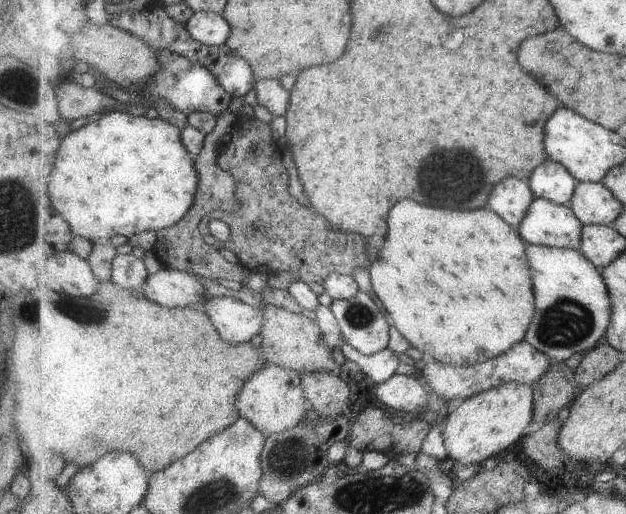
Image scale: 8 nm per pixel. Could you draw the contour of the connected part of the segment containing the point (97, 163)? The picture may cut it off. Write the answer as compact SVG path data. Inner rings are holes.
M130 108L125 112L113 110L104 113L99 119L83 121L76 125L66 127L61 142L61 149L57 152L57 159L54 163L53 179L49 184L53 207L65 217L67 223L70 223L74 235L88 239L93 244L108 241L111 237L115 237L115 235L123 235L130 239L134 235L137 235L137 233L141 233L141 231L147 231L149 229L159 231L159 229L173 227L192 210L193 203L197 199L197 191L200 190L200 173L197 171L196 159L189 153L189 149L185 147L182 130L158 117L149 119L146 116L133 115Z

